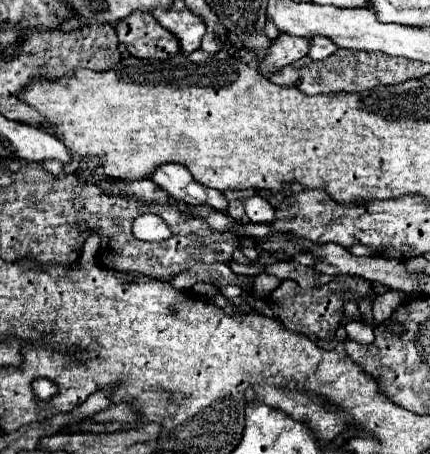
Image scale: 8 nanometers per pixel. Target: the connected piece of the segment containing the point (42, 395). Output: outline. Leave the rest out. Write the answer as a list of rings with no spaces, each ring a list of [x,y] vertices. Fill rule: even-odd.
[[[35,379],[33,381],[33,393],[35,393],[37,401],[49,403],[49,399],[57,393],[57,385],[49,379]]]

